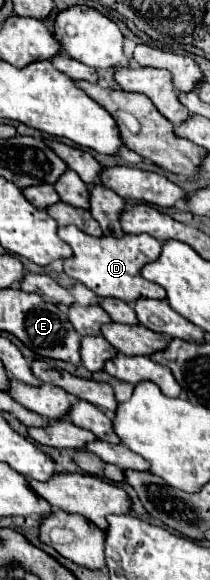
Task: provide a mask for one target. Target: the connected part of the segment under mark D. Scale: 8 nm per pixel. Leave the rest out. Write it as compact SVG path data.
M67 225L67 227L59 227L57 235L69 243L69 247L73 249L73 257L63 259L63 267L65 273L75 279L81 281L85 287L89 287L91 291L95 291L95 295L99 297L117 297L123 299L127 303L133 303L135 299L165 299L165 289L159 287L157 283L151 283L147 279L141 277L139 269L143 263L155 261L157 253L161 253L161 243L145 233L141 235L121 235L121 237L113 237L113 235L103 235L103 237L91 237L87 233L83 233L81 229Z

